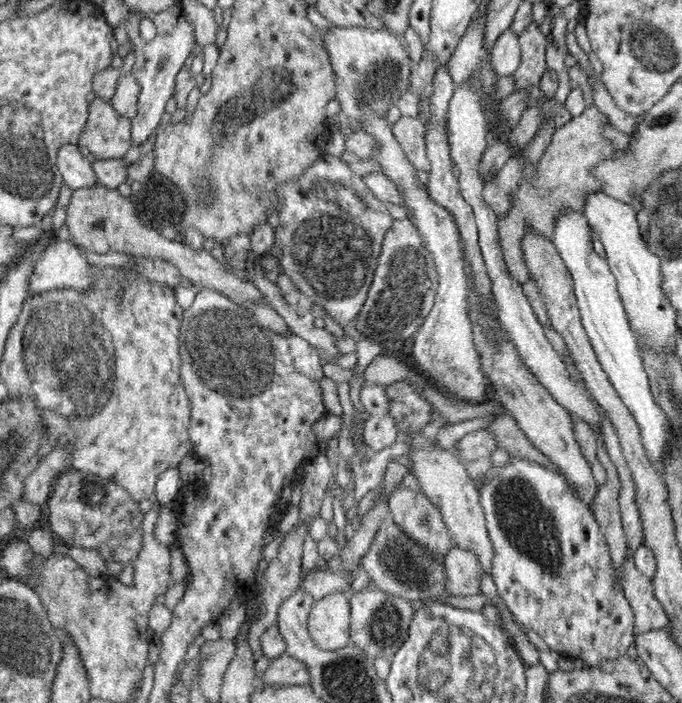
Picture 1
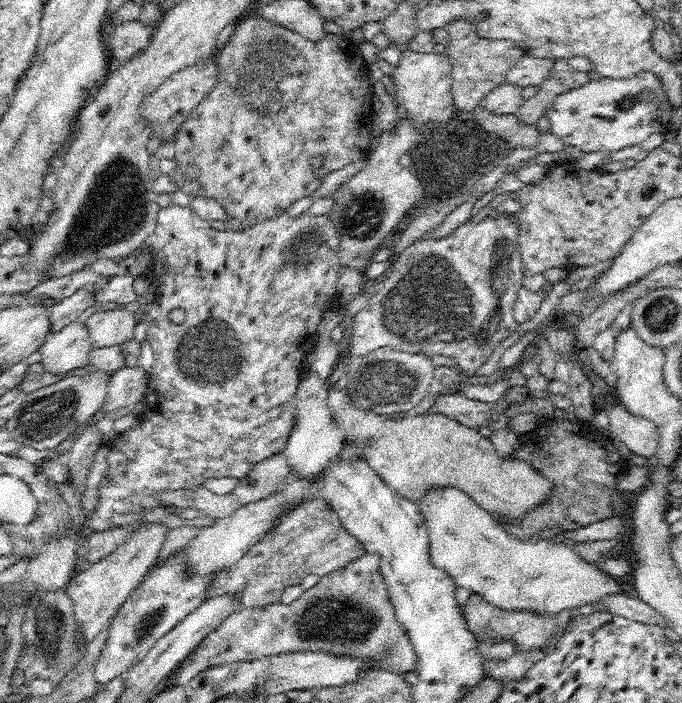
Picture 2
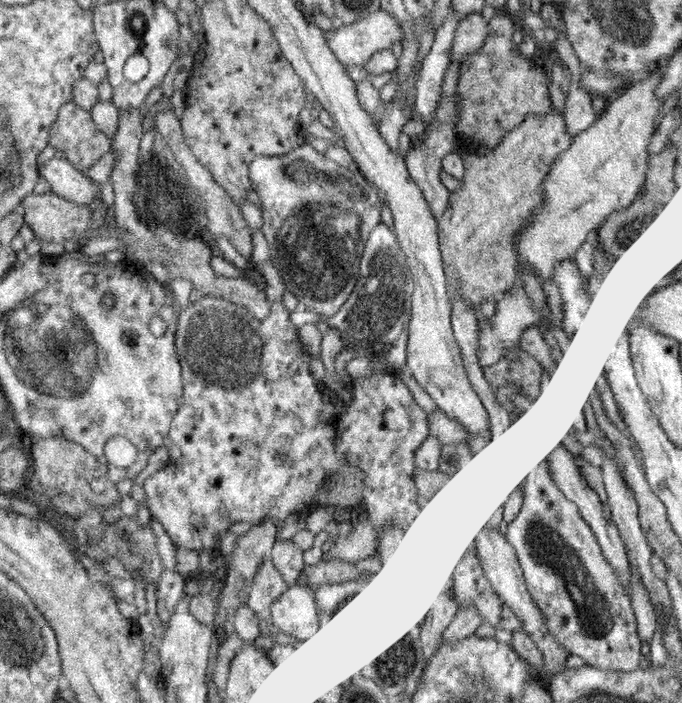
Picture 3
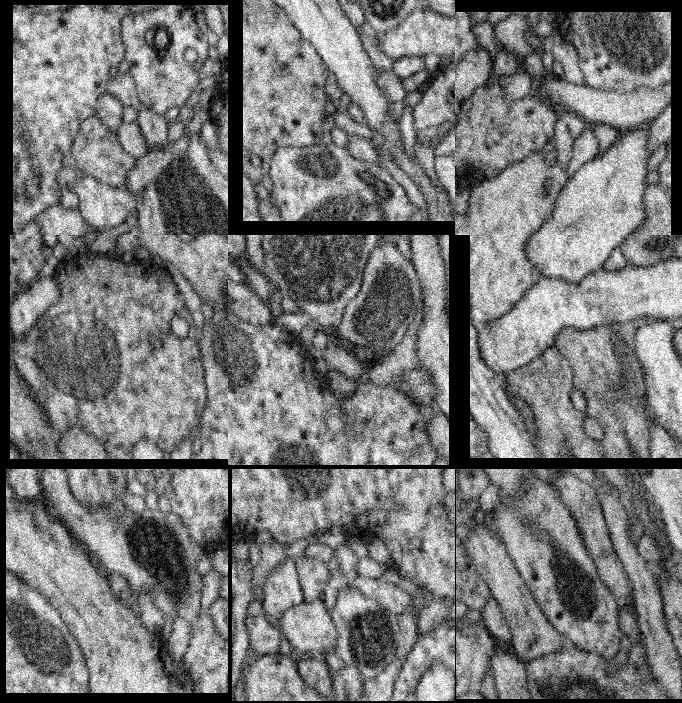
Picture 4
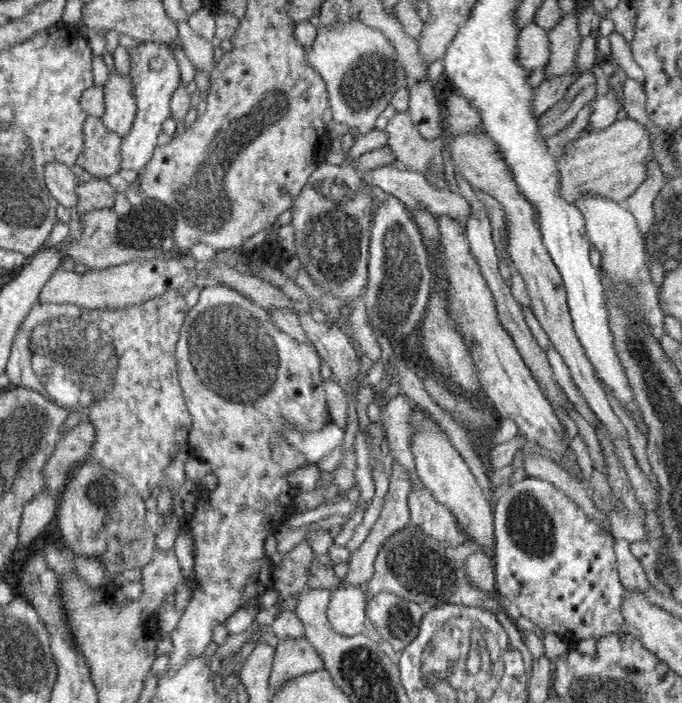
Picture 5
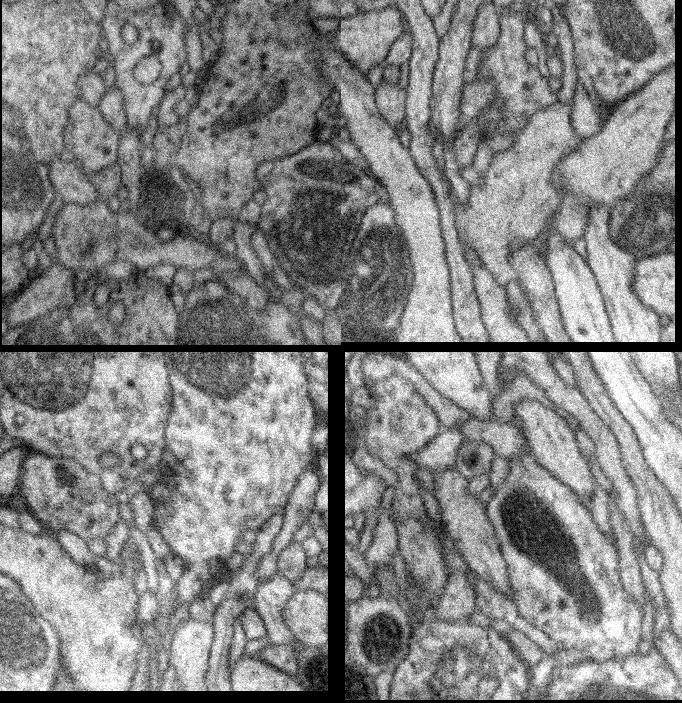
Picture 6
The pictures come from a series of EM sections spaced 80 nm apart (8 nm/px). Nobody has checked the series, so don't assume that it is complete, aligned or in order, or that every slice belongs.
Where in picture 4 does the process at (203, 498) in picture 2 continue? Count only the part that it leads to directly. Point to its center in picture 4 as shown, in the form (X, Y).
(473, 480)

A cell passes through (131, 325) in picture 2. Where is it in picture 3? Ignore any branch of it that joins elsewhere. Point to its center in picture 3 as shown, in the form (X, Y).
(268, 586)

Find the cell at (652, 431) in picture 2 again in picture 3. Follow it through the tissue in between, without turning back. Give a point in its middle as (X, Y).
(471, 35)

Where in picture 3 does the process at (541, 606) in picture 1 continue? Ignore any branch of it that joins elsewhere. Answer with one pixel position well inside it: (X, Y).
(582, 601)

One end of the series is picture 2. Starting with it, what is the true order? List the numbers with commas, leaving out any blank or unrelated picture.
2, 4, 3, 6, 1, 5

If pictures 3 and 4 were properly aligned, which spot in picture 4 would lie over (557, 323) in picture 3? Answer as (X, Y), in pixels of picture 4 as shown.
(586, 323)

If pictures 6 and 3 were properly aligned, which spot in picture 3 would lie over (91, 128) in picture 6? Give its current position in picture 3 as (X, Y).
(81, 127)

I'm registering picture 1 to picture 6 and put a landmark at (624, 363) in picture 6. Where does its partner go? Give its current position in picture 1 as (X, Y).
(626, 353)

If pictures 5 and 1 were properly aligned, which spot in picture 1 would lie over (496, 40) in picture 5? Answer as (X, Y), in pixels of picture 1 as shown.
(485, 46)

